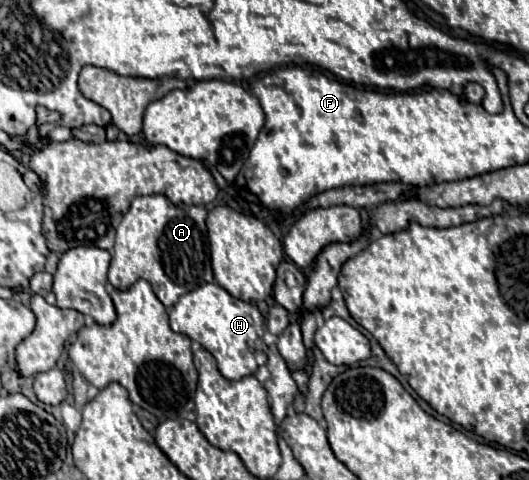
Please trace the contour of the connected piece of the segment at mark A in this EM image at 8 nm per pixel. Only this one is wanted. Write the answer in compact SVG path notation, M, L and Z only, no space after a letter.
M139 196L131 202L117 226L109 284L127 290L137 280L147 280L165 308L175 306L179 296L213 282L211 252L207 240L205 206L171 204L165 196Z

